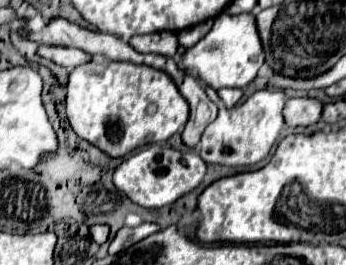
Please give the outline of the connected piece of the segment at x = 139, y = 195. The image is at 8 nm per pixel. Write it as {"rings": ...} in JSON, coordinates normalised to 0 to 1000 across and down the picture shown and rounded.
{"rings":[[[431,547],[402,577],[367,592],[327,653],[332,706],[361,728],[384,766],[425,789],[465,789],[506,766],[517,743],[558,721],[592,668],[598,623],[575,585],[523,577],[465,547]]]}

